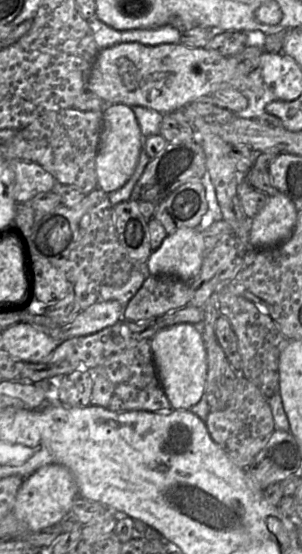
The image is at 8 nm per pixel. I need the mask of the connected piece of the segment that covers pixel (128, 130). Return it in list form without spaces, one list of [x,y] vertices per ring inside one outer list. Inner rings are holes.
[[[121,103],[105,106],[101,144],[95,161],[98,188],[108,194],[118,190],[129,180],[136,168],[141,149],[144,149],[145,139],[129,106]]]

